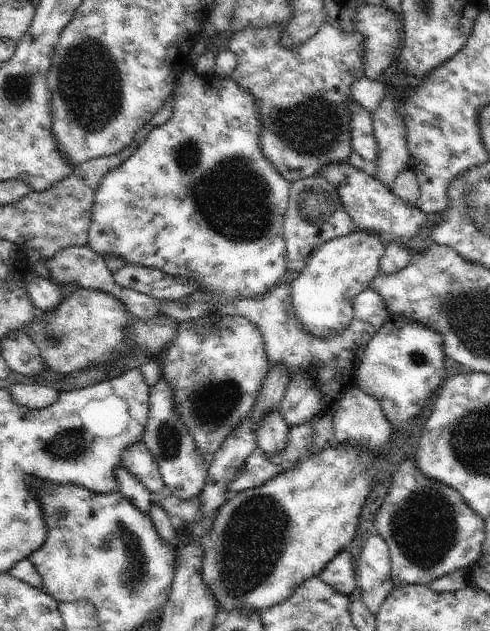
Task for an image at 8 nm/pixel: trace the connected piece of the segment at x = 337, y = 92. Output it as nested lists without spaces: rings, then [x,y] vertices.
[[[327,21],[325,24],[322,24],[322,27],[314,34],[313,38],[306,40],[306,43],[303,43],[299,48],[295,48],[294,51],[290,51],[289,48],[286,49],[281,46],[281,33],[283,31],[284,30],[279,31],[277,25],[268,25],[263,28],[246,28],[244,31],[236,32],[227,41],[226,49],[232,50],[237,55],[237,64],[230,76],[236,80],[236,83],[239,83],[240,86],[246,89],[246,91],[255,95],[263,127],[263,132],[261,133],[263,154],[275,165],[275,169],[279,171],[279,174],[282,174],[283,178],[286,178],[288,182],[293,183],[296,180],[317,175],[317,171],[321,170],[322,166],[336,162],[346,162],[353,152],[353,149],[351,148],[351,115],[349,114],[349,105],[356,101],[350,94],[350,86],[353,81],[363,77],[363,59],[361,58],[361,55],[363,54],[362,44],[364,38],[358,31],[354,34],[344,34],[341,29],[338,29]]]

